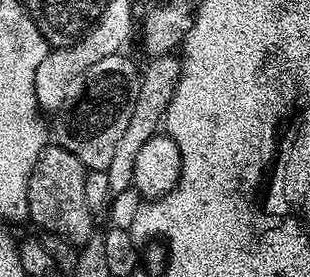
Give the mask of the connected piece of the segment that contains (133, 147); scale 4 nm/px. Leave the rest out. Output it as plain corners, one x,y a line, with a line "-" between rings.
176,53
158,54
148,59
149,63
141,70
141,83
139,84
139,96
135,96
135,108
131,112
131,120
115,144
115,153
111,164
105,170
107,184
111,186
114,196
120,196
124,190
134,189
133,177
135,176
135,162
143,144
151,140
153,135
162,129
165,113
171,104
171,96
175,96
175,88
181,79
181,59

